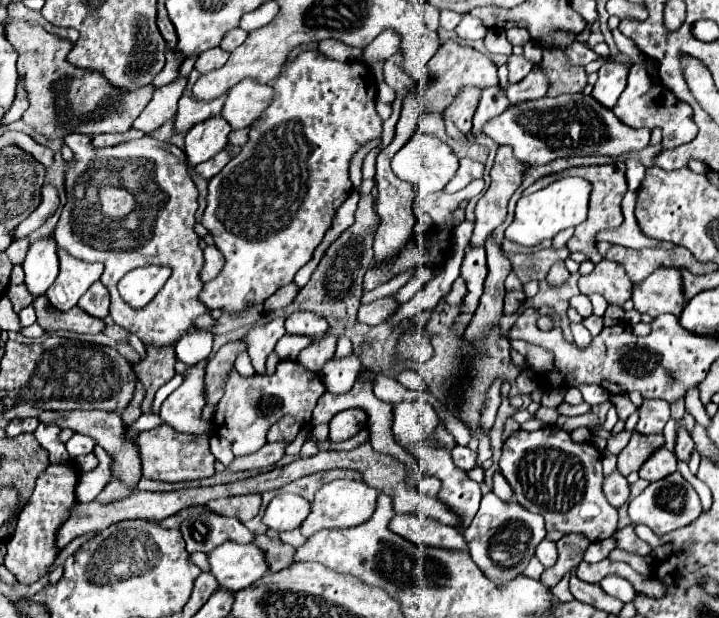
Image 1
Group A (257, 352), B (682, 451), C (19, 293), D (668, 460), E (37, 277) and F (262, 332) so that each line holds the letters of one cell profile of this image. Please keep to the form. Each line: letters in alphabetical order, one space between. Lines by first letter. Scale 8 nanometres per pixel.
A F
B
C
D
E

